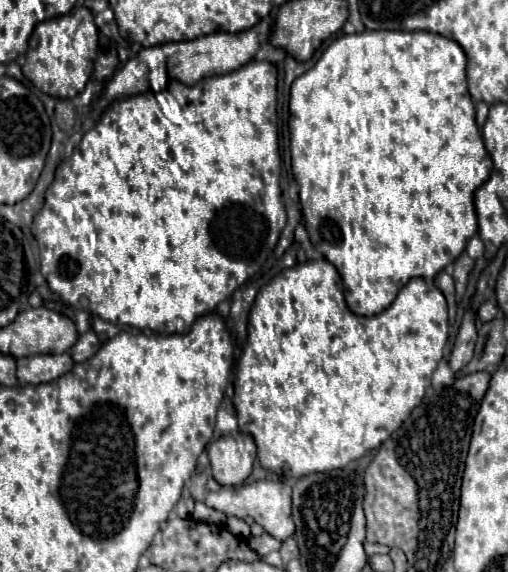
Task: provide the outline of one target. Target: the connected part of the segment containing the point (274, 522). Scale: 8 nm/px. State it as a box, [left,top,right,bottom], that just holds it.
[204,481,296,541]

